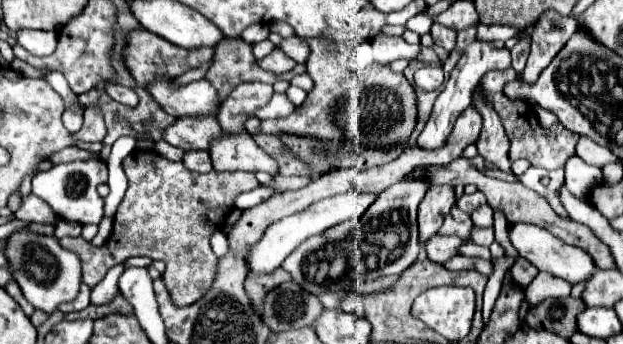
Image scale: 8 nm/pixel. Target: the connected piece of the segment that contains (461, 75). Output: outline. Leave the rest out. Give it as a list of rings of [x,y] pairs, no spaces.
[[[485,41],[471,43],[465,49],[459,63],[455,65],[455,69],[453,69],[453,73],[451,73],[451,77],[449,77],[449,81],[445,85],[445,91],[439,93],[439,97],[435,101],[435,107],[433,107],[433,113],[431,113],[425,129],[421,131],[421,135],[417,139],[417,147],[421,147],[421,149],[439,149],[441,145],[445,145],[449,133],[453,131],[453,125],[455,125],[459,113],[471,105],[473,89],[479,85],[479,79],[491,69],[501,69],[501,71],[511,69],[510,51],[506,48],[498,49],[493,47],[491,43],[485,43]]]

